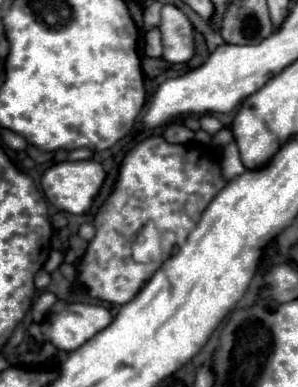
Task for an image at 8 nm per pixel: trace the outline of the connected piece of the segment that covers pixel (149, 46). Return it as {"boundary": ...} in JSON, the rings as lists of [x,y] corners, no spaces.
{"boundary":[[[152,28],[146,34],[146,56],[150,58],[162,58],[162,38],[160,38],[160,30]]]}

